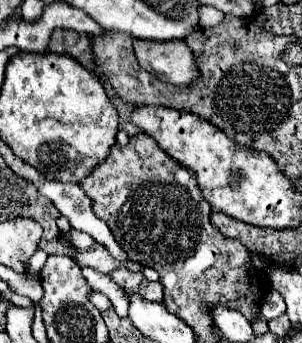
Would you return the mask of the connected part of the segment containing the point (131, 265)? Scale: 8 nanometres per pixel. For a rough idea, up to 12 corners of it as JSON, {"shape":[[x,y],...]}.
{"shape":[[102,245],[78,251],[80,267],[96,269],[110,275],[126,267],[134,273],[142,271],[140,263],[116,261]]}

